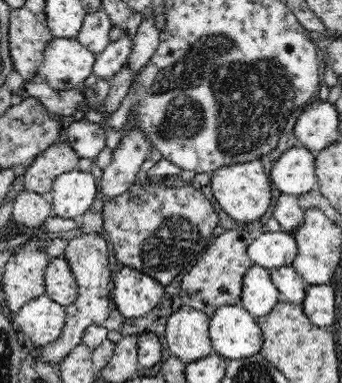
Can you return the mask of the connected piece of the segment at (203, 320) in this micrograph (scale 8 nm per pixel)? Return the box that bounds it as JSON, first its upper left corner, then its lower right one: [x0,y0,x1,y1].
[165,308,215,363]

